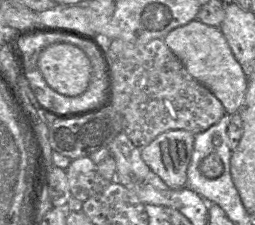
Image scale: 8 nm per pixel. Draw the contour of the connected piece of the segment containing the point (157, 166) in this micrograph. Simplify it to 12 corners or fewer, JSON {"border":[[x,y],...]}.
{"border":[[169,130],[140,149],[173,189],[186,186],[194,135]]}

